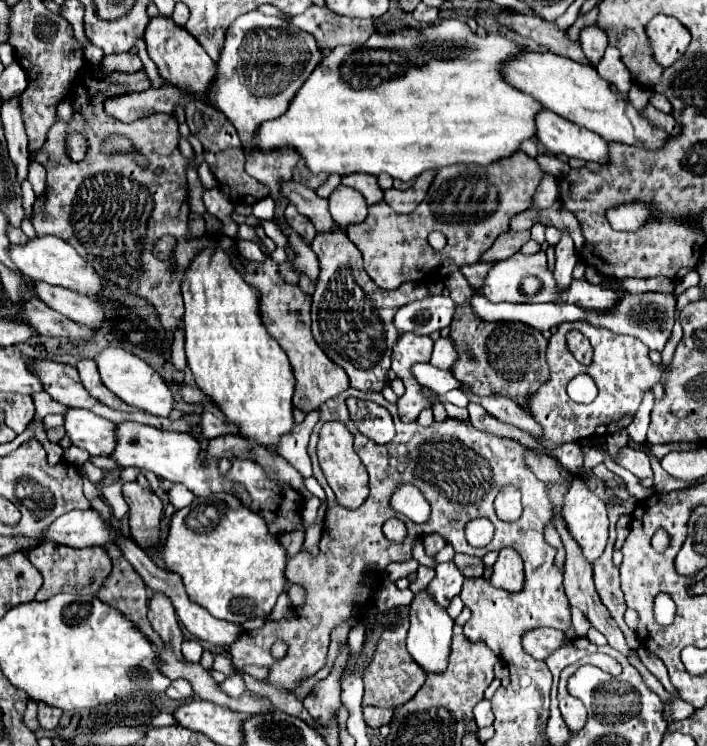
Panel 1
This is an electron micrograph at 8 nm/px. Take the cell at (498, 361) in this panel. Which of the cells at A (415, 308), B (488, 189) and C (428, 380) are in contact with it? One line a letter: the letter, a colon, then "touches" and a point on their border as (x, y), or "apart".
A: touches (455, 309)
B: touches (450, 273)
C: touches (459, 380)

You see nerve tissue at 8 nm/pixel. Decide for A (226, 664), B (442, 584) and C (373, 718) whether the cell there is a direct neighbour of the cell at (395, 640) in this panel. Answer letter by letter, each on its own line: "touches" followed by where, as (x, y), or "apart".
A: apart
B: apart
C: touches (378, 706)

